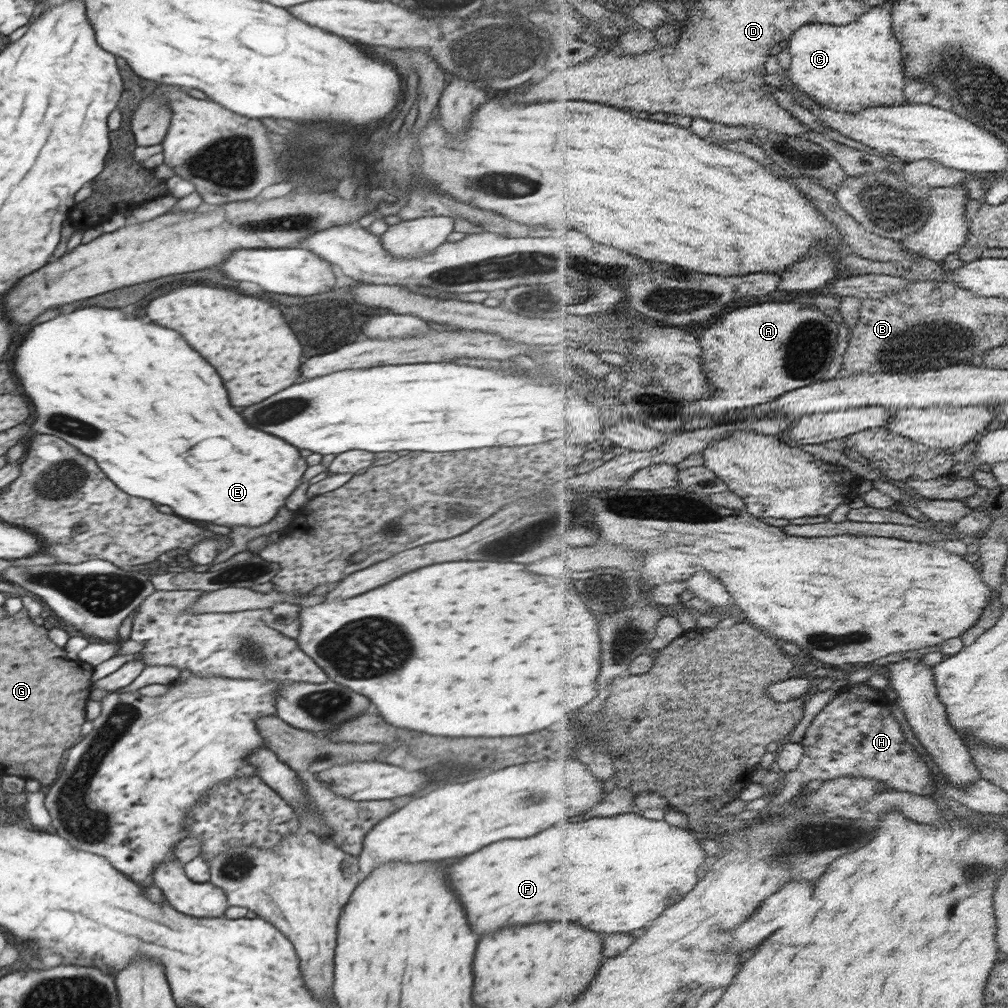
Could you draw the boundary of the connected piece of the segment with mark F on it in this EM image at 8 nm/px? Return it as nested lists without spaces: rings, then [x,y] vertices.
[[[638,812],[620,814],[614,818],[592,818],[588,822],[578,822],[578,824],[556,824],[528,840],[500,840],[496,844],[490,844],[470,856],[464,856],[462,860],[452,863],[450,872],[448,872],[448,880],[450,886],[454,888],[456,896],[460,898],[462,906],[466,908],[466,918],[470,922],[470,928],[474,930],[474,934],[490,934],[494,930],[502,930],[502,928],[510,928],[510,926],[518,926],[518,924],[536,924],[536,922],[556,922],[556,920],[574,920],[594,932],[606,932],[606,934],[614,934],[614,932],[634,932],[638,928],[644,928],[650,920],[660,918],[670,906],[672,906],[672,892],[674,892],[674,904],[682,902],[684,896],[689,895],[696,884],[703,879],[702,866],[706,864],[713,849],[709,842],[700,837],[697,832],[684,827],[672,825],[668,820],[650,820],[646,816],[640,815]]]

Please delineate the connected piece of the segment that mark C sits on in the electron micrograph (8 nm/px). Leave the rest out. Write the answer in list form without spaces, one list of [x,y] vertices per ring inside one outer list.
[[[878,6],[848,26],[810,24],[789,41],[793,63],[790,76],[800,90],[834,110],[857,113],[878,105],[900,106],[909,102],[906,92],[905,45],[894,30],[893,11]]]

